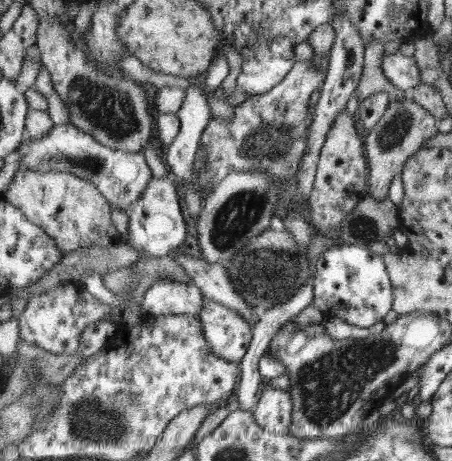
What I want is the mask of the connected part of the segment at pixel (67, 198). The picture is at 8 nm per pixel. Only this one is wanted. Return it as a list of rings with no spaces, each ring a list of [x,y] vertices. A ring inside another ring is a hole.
[[[20,162],[19,171],[5,196],[6,201],[24,213],[26,220],[40,226],[52,238],[60,248],[62,257],[84,246],[115,244],[120,241],[118,230],[110,219],[112,204],[106,201],[94,183],[74,174],[31,170],[24,162]]]

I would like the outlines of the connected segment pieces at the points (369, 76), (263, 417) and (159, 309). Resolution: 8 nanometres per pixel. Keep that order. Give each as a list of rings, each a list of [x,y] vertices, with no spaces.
[[[370,42],[365,46],[364,68],[355,90],[358,102],[377,92],[388,93],[391,100],[403,100],[406,97],[406,92],[397,88],[383,73],[381,59],[384,52],[385,46],[379,42]]]
[[[267,386],[262,397],[257,401],[254,418],[267,431],[277,435],[286,435],[291,427],[291,413],[293,403],[291,393],[280,388]]]
[[[156,280],[144,293],[142,312],[146,315],[200,315],[204,296],[196,283]]]

